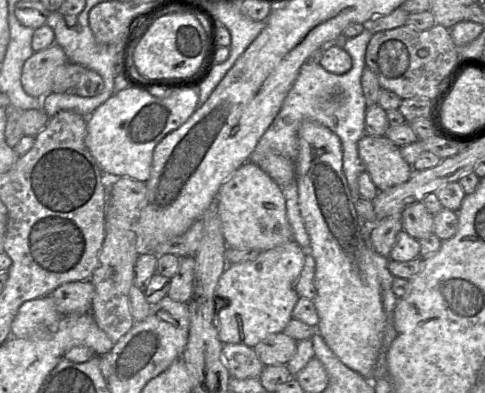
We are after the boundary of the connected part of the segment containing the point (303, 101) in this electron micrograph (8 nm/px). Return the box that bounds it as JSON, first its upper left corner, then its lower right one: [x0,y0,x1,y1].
[250,29,373,203]

